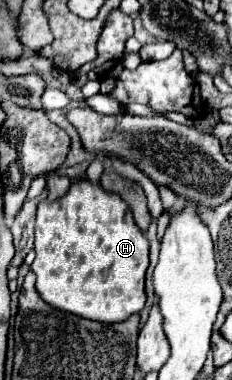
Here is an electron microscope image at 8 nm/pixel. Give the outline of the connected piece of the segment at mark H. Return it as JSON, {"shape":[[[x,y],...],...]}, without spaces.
{"shape":[[[50,172],[46,180],[48,188],[54,188],[58,196],[64,196],[56,200],[46,198],[36,210],[36,258],[30,268],[36,274],[36,290],[40,296],[54,308],[102,324],[124,322],[132,314],[140,312],[146,304],[144,274],[148,268],[148,240],[134,224],[126,202],[118,194],[110,194],[108,190],[102,190],[100,184],[88,180],[72,180],[70,184],[70,178],[58,172]]]}

